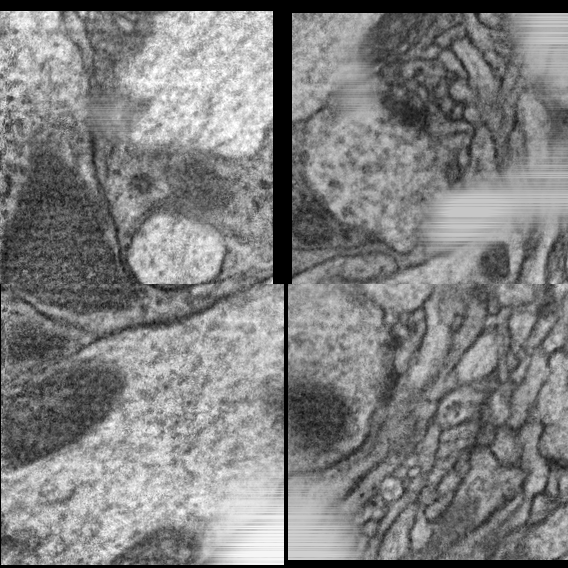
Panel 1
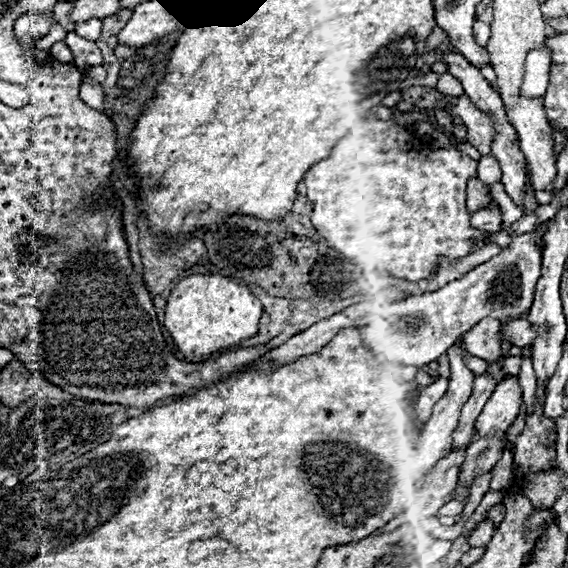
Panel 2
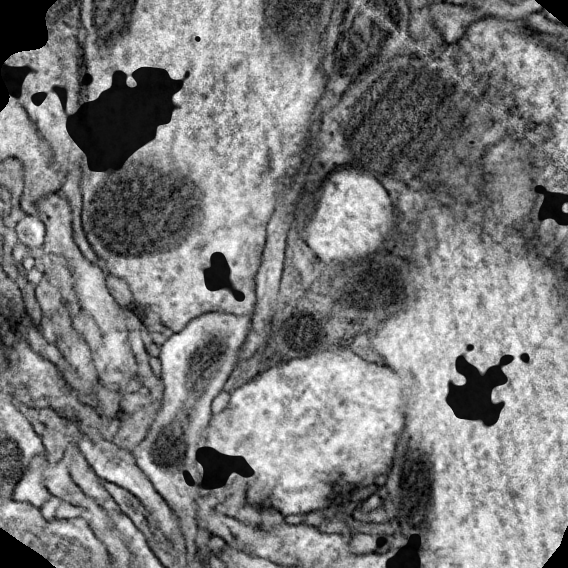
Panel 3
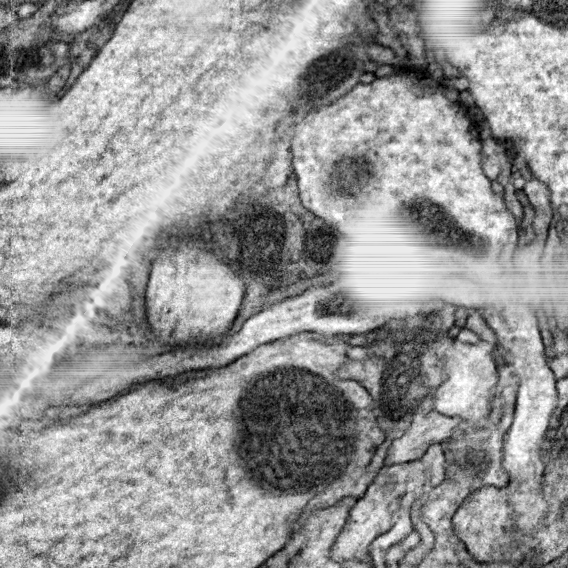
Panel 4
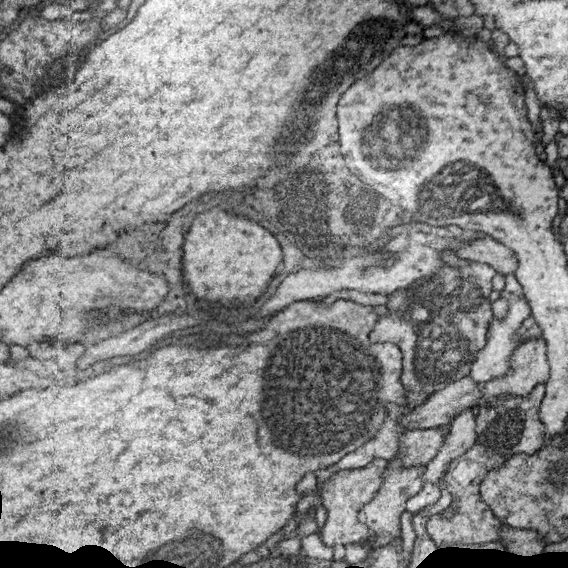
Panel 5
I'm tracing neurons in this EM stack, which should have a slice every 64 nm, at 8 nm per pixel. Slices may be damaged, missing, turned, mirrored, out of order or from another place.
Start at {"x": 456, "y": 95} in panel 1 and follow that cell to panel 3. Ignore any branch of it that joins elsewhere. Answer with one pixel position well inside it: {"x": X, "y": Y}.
{"x": 304, "y": 542}

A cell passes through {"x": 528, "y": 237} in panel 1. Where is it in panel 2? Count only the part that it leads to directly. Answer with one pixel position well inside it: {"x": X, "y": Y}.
{"x": 531, "y": 206}

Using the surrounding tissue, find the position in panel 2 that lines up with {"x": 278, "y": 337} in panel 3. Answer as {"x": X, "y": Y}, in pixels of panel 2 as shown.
{"x": 350, "y": 295}

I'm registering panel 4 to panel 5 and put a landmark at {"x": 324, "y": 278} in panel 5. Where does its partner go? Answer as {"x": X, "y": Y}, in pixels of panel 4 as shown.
{"x": 286, "y": 319}

